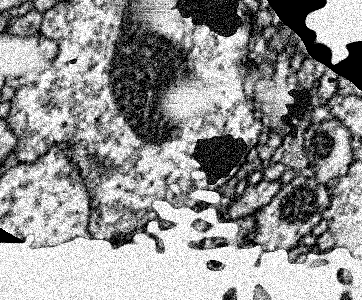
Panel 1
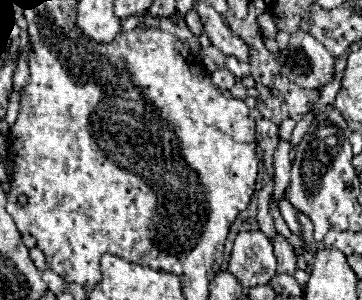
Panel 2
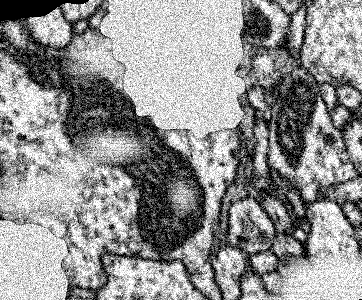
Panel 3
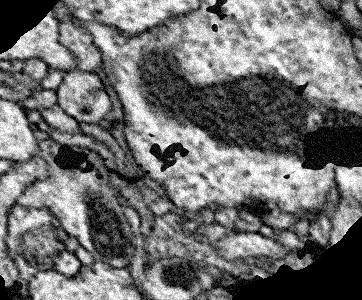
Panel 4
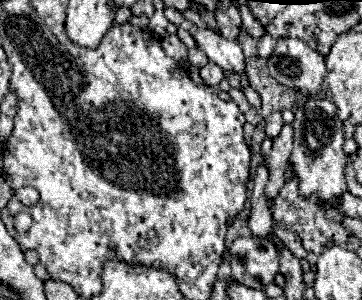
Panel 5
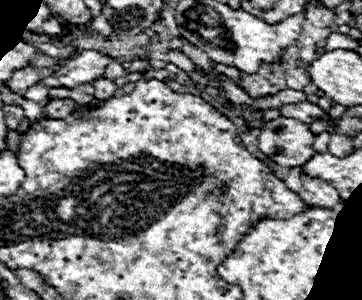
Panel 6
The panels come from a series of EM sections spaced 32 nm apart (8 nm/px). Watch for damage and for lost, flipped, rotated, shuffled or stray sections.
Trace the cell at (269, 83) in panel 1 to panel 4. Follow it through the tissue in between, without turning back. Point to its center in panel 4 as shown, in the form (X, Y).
(222, 215)

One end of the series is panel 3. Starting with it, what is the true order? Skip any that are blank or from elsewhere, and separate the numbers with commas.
3, 2, 4, 6, 5, 1

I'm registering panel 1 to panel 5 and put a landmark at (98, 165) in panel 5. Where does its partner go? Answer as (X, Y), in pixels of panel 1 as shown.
(118, 75)

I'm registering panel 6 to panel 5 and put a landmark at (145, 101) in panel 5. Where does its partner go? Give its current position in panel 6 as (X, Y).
(94, 159)

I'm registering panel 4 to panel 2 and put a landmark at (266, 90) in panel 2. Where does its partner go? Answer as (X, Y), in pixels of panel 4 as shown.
(186, 234)

